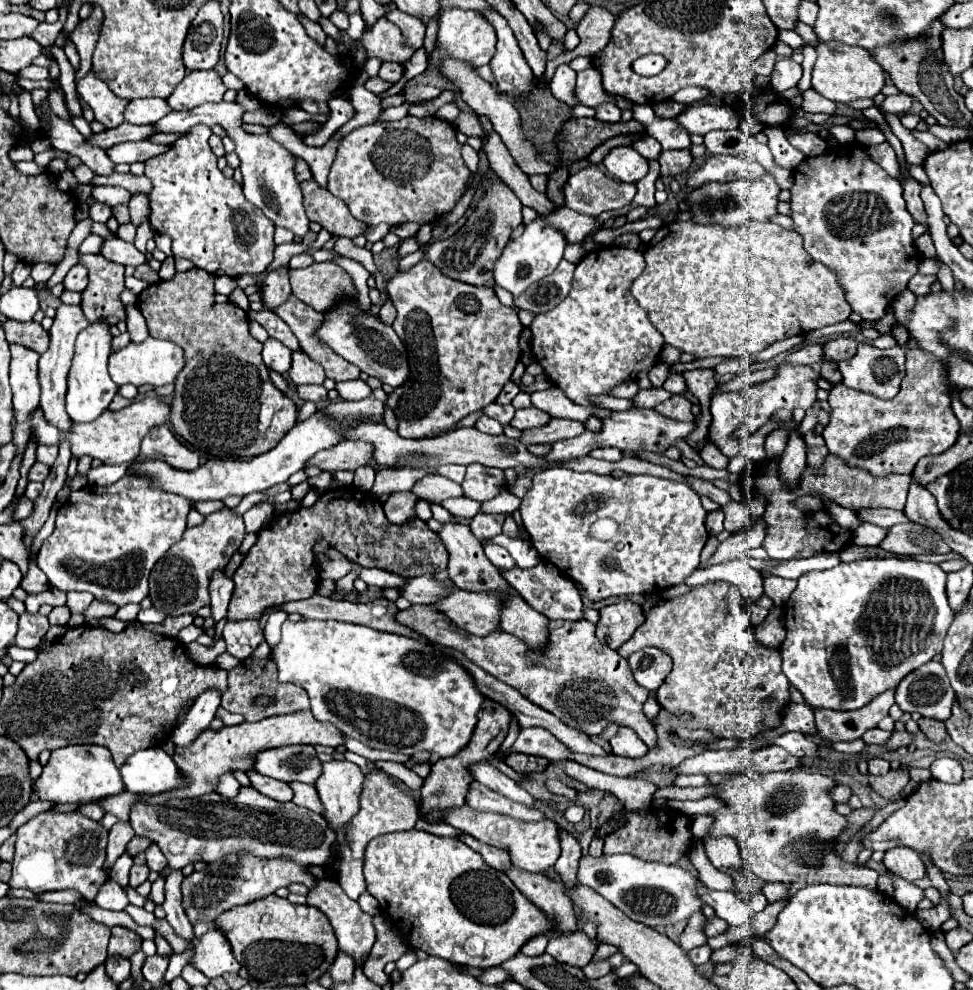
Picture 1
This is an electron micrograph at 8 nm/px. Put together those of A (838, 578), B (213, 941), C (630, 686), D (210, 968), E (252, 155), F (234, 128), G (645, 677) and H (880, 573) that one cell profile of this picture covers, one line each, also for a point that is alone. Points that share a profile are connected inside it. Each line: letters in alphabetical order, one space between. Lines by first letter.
A H
B D
C
E F
G

